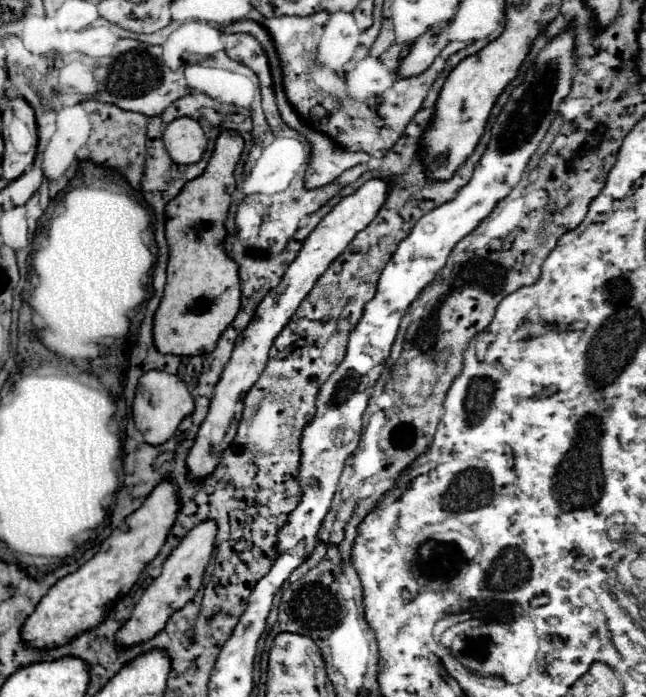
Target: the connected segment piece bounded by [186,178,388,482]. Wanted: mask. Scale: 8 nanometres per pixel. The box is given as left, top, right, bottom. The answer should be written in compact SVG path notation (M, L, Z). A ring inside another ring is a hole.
M374 178L374 180L368 180L366 184L362 184L354 194L342 198L318 222L318 226L310 232L310 236L304 240L302 250L298 252L296 260L288 266L280 284L274 290L270 290L268 296L258 304L252 322L236 338L236 346L232 350L232 356L230 356L228 364L224 366L222 378L218 380L218 384L214 388L214 396L210 400L208 416L202 422L202 426L196 434L194 446L190 448L190 454L186 458L186 468L188 468L190 480L202 482L216 470L216 466L222 458L222 452L226 450L226 446L230 446L230 442L236 436L236 428L238 428L238 422L242 418L242 408L244 408L242 400L244 400L246 392L256 384L258 376L262 374L262 370L268 362L268 352L270 352L274 338L288 324L288 320L292 318L292 314L296 312L300 302L308 296L308 292L312 290L316 280L326 272L326 268L344 252L344 248L352 242L352 238L374 220L376 212L384 204L386 190L388 190L388 184L384 180Z

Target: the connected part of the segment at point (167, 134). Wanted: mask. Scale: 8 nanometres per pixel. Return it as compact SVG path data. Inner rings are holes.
M188 116L166 124L162 140L170 158L174 158L178 164L194 164L206 150L206 136L200 124Z

